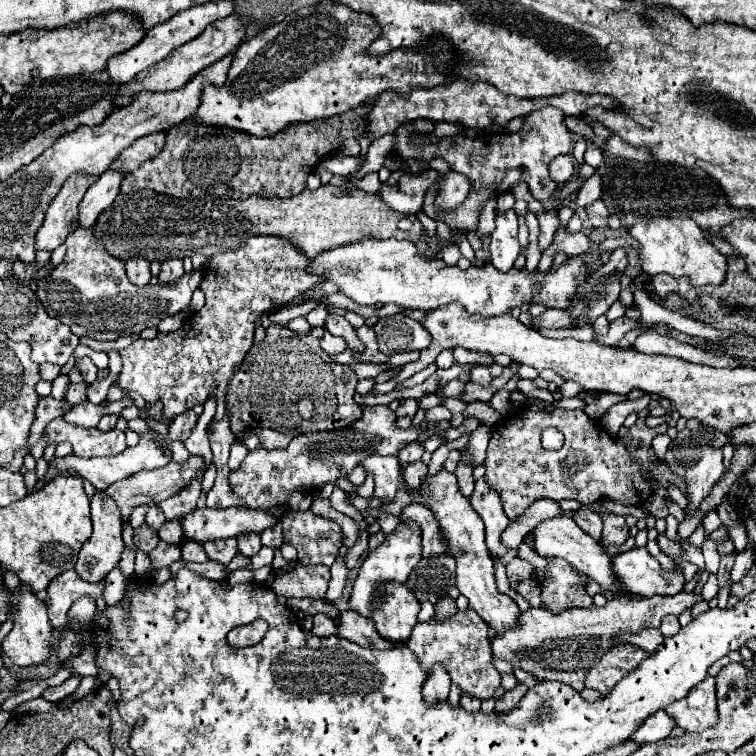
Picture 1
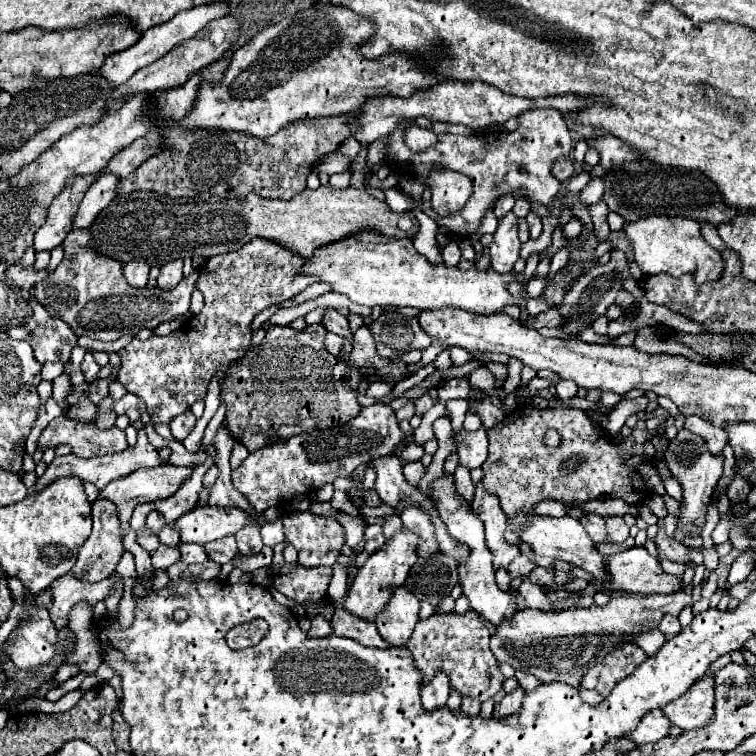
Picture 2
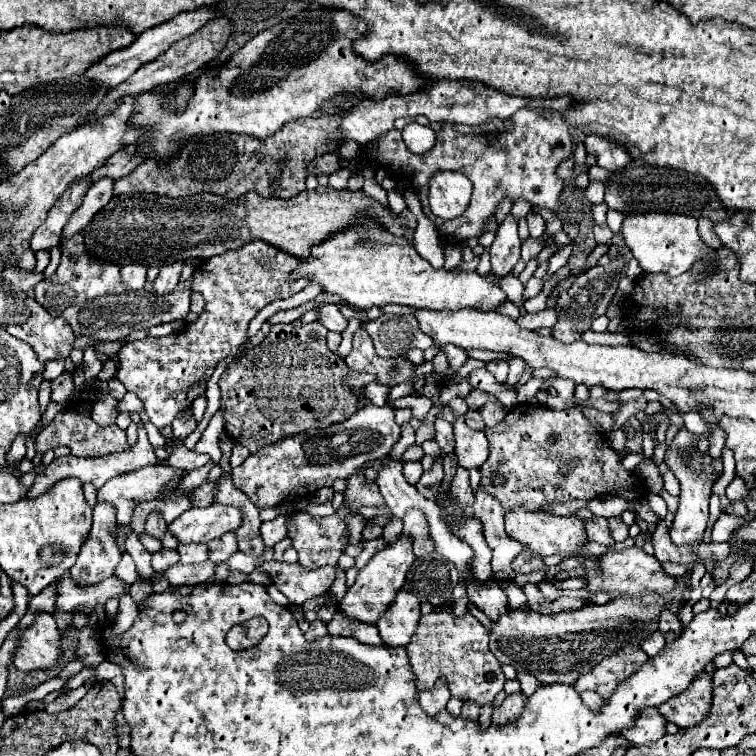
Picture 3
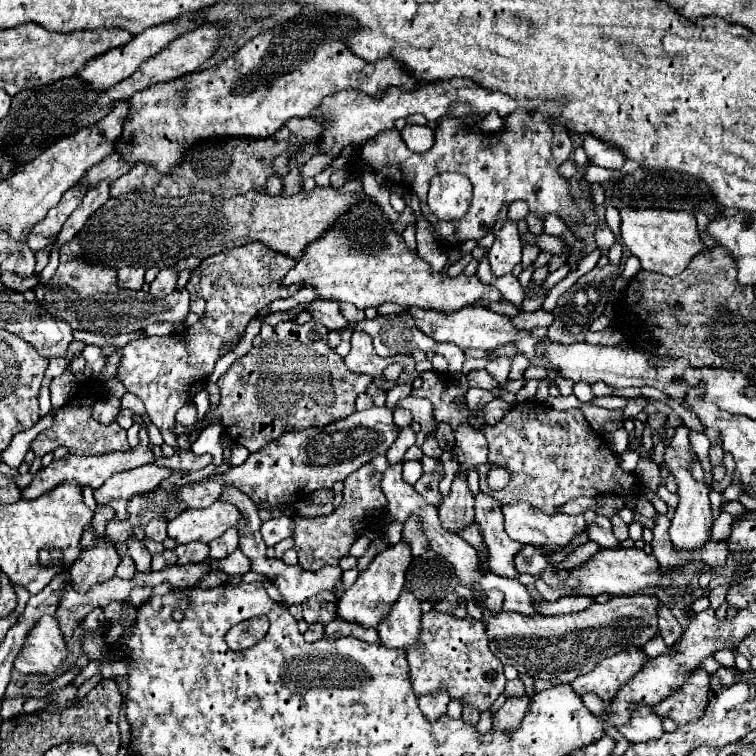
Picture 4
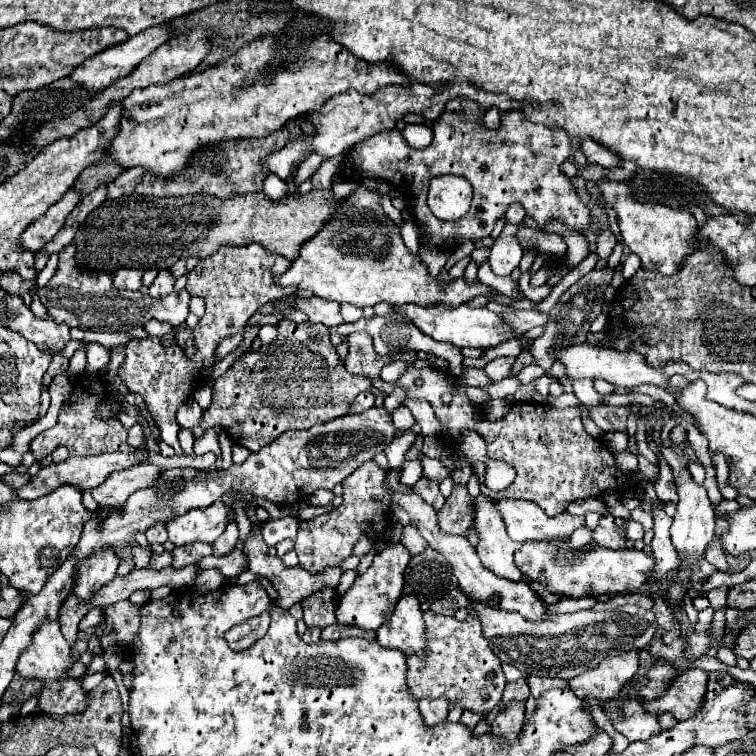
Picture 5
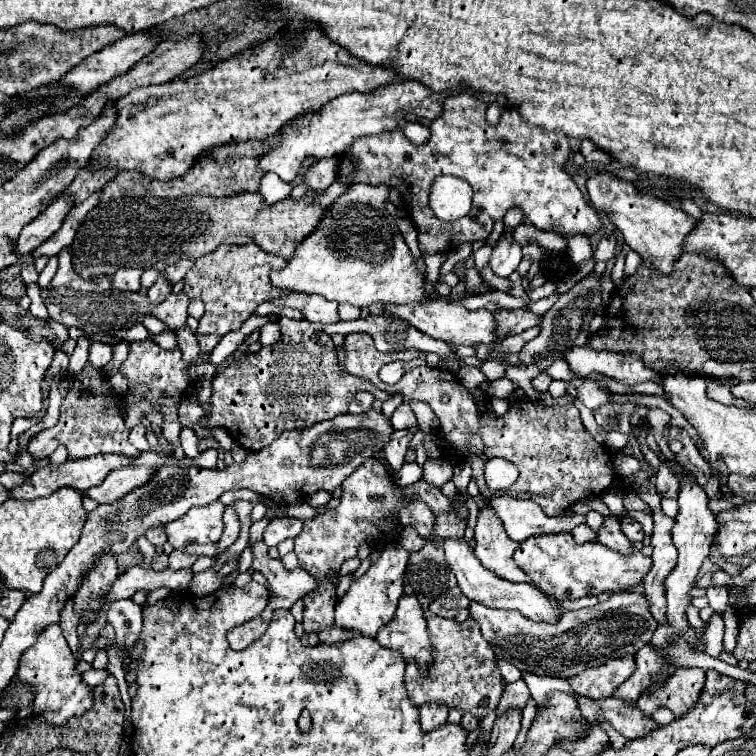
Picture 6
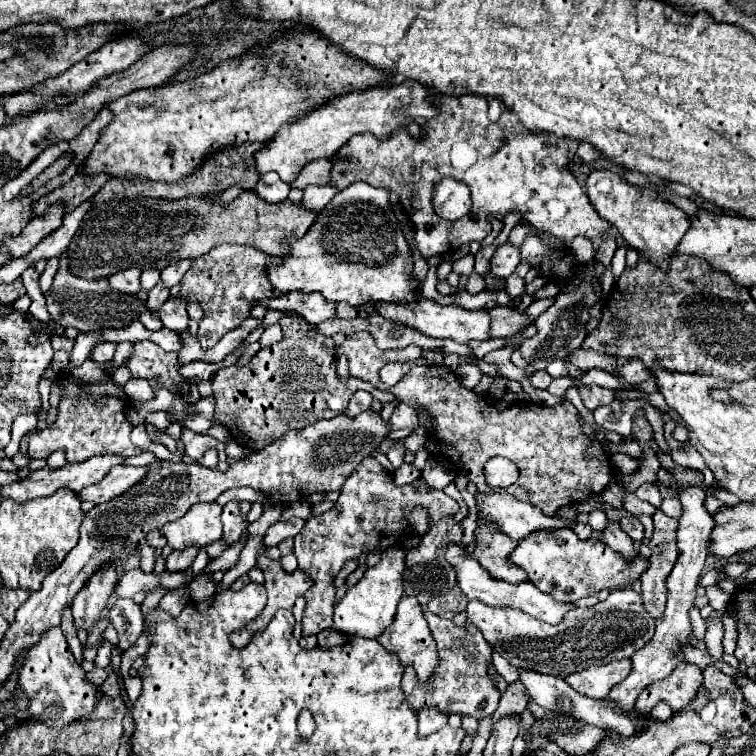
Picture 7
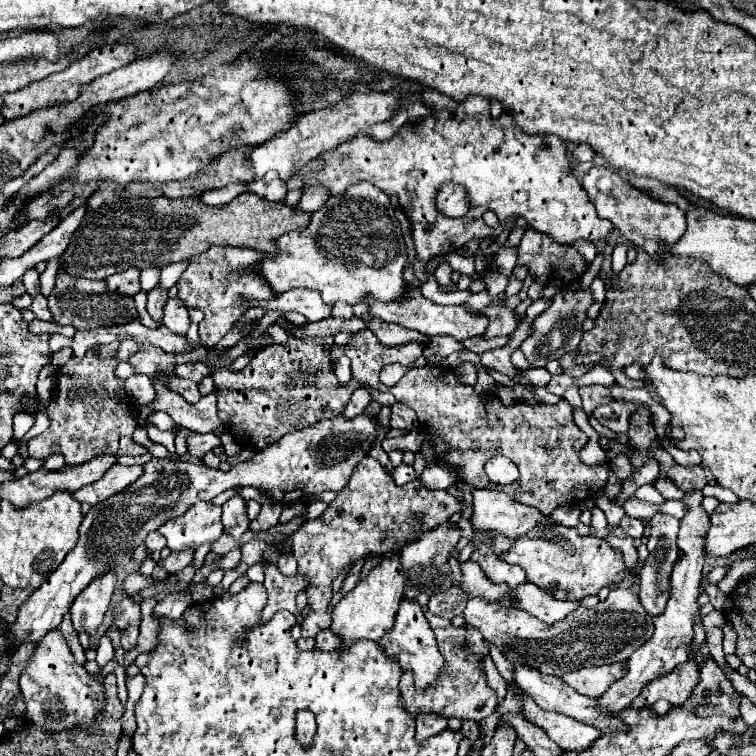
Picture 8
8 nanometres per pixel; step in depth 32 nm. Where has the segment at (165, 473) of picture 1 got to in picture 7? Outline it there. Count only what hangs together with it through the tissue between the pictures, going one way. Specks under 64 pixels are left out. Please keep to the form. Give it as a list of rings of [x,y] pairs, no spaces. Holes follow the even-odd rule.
[[[118,464],[116,468],[112,468],[112,472],[108,472],[108,476],[104,476],[104,480],[100,480],[100,484],[92,484],[88,488],[84,488],[82,492],[78,492],[80,500],[90,500],[94,504],[100,502],[108,502],[114,496],[124,494],[126,490],[130,490],[136,482],[140,482],[146,474],[146,466],[124,466]]]

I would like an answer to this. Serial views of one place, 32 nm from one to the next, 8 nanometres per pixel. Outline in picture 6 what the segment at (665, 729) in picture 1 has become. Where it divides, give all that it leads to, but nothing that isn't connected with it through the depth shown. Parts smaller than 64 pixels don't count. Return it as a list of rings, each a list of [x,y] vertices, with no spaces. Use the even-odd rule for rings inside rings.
[[[576,696],[576,700],[580,700],[580,712],[588,716],[588,724],[600,724],[600,718],[604,718],[628,740],[646,736],[652,728],[656,728],[656,722],[650,716],[644,716],[636,704],[624,704],[624,700],[618,698],[592,700]]]

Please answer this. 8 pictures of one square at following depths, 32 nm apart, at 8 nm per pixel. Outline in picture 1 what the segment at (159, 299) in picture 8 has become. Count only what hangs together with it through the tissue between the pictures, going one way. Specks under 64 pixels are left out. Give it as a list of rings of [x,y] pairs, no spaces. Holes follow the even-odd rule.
[[[168,260],[162,264],[160,268],[160,284],[174,284],[176,280],[180,280],[180,276],[184,274],[184,268],[182,268],[182,260]]]

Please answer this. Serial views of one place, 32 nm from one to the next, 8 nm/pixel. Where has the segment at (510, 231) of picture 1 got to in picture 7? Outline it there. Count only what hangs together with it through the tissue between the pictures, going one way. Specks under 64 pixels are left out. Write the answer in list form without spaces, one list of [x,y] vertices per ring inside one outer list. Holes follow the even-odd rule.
[[[510,242],[498,246],[492,260],[490,260],[492,272],[502,278],[508,278],[516,270],[518,264],[520,264],[520,250],[516,246],[512,246]]]

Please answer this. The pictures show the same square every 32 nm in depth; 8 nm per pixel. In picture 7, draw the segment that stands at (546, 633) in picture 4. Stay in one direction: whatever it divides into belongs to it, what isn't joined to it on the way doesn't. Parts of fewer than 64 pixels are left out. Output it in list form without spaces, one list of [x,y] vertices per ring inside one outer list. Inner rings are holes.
[[[632,588],[612,590],[604,602],[592,608],[570,610],[560,624],[544,624],[514,608],[492,608],[480,600],[466,606],[468,622],[476,624],[488,644],[516,668],[528,668],[552,676],[568,676],[594,664],[630,658],[654,634],[654,618],[644,610],[642,596]]]

